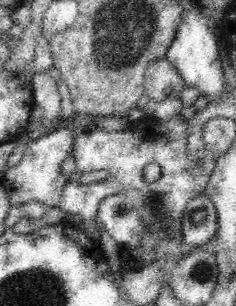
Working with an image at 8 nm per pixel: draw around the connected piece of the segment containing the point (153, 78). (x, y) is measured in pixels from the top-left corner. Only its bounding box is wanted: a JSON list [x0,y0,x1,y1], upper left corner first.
[144,58,185,100]

